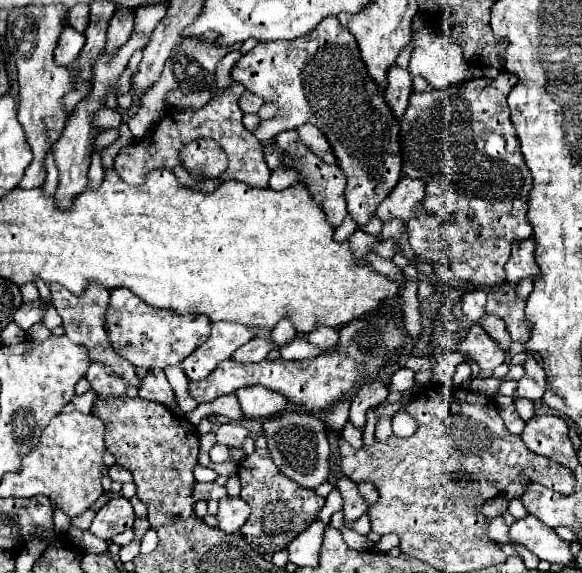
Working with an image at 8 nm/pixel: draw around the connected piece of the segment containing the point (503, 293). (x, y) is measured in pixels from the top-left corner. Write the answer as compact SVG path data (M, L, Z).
M504 281L502 285L494 287L492 293L488 293L486 313L504 319L512 341L524 343L524 337L528 337L528 325L524 325L524 305L526 303L514 295L514 285Z

